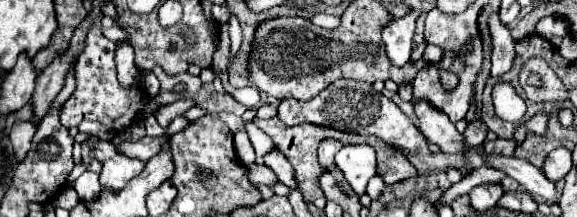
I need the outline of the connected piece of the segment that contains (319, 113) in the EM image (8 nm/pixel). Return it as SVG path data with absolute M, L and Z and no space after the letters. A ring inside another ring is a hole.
M348 79L334 81L306 103L296 99L282 99L278 107L278 117L288 127L312 123L312 125L338 129L338 131L352 131L358 135L374 135L382 139L384 143L388 143L390 147L398 149L402 155L406 155L406 159L416 167L420 175L428 175L434 171L447 171L450 165L456 165L462 173L466 173L463 154L432 153L428 149L424 135L414 127L414 123L388 97L374 91L372 85L362 81L348 81Z

